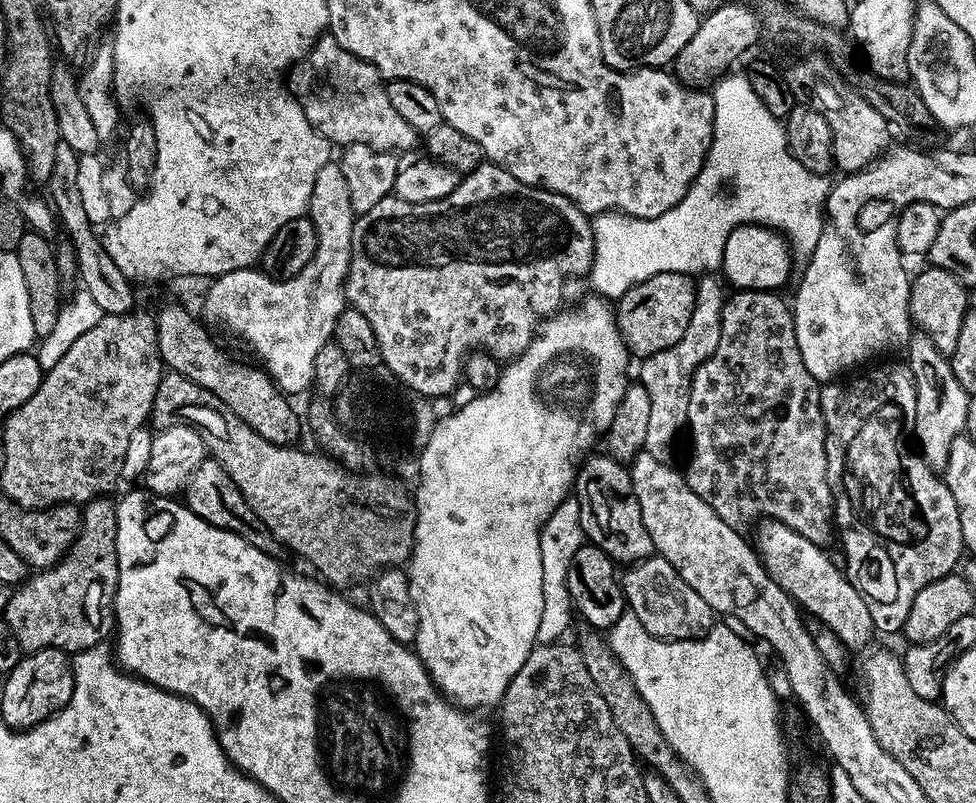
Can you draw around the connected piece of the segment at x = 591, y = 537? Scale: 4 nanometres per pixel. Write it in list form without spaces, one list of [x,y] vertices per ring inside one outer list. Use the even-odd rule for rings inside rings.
[[[593,454],[580,465],[578,499],[585,537],[620,566],[631,566],[653,555],[652,539],[642,522],[638,498],[632,493],[632,473],[607,454]]]

